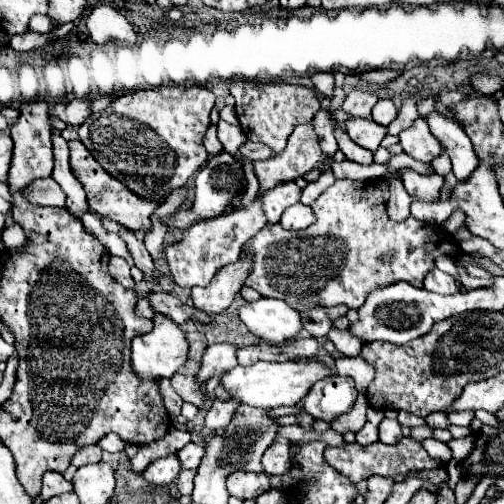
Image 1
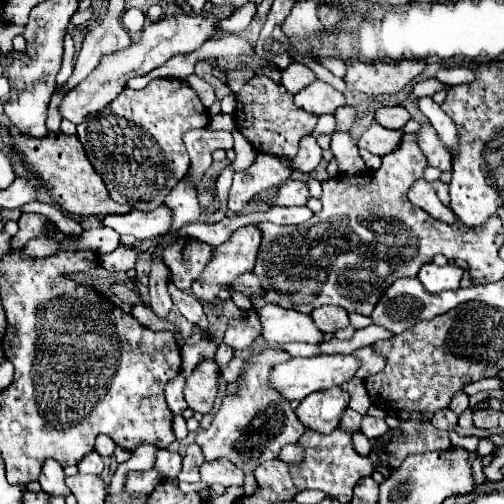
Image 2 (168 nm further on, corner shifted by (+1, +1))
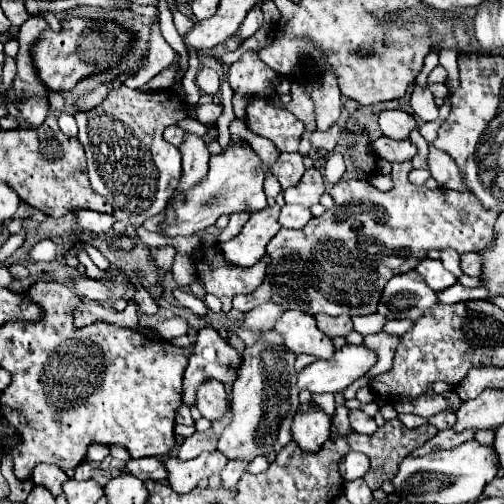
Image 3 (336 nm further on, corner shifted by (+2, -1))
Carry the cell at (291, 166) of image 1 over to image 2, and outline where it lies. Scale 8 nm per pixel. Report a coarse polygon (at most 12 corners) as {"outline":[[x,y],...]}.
{"outline":[[192,238],[160,248],[172,284],[190,290],[214,248]]}

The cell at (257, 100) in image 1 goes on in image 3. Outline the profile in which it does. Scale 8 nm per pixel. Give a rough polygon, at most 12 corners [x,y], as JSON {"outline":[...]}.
{"outline":[[251,94],[247,126],[281,152],[299,148],[305,124],[265,94]]}

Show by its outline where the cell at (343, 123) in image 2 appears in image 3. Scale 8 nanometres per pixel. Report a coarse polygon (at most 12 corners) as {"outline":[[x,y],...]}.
{"outline":[[333,124],[325,132],[315,130],[311,144],[333,152],[343,128]]}

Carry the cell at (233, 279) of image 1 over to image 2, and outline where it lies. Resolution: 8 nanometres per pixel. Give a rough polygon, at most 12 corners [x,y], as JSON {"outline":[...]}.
{"outline":[[238,228],[192,284],[200,302],[254,270],[262,232]]}

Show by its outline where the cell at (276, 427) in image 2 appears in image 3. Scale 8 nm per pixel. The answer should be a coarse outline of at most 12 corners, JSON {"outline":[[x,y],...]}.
{"outline":[[247,346],[217,450],[251,462],[291,442],[295,354]]}

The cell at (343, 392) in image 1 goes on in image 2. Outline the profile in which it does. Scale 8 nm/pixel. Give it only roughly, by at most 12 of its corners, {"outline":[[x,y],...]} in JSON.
{"outline":[[334,386],[306,396],[296,416],[308,430],[330,434],[348,394]]}

